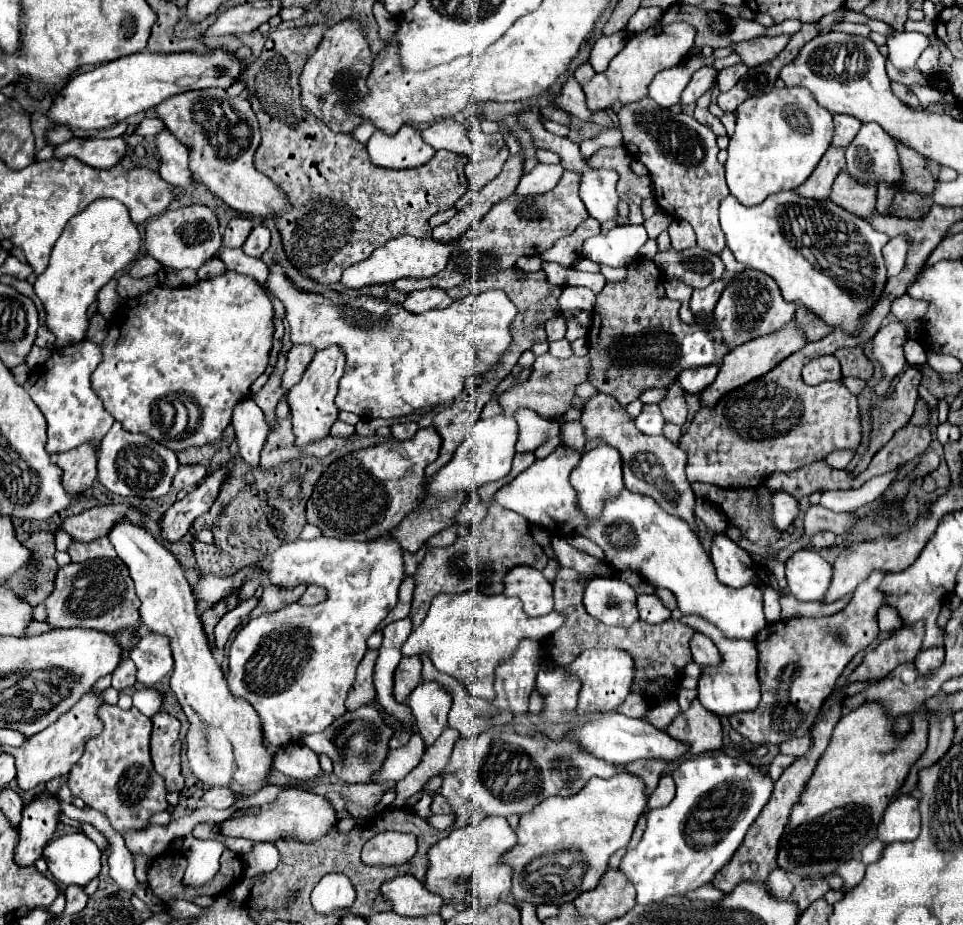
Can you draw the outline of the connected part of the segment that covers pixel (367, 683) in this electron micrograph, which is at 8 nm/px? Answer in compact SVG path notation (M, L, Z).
M367 651L363 655L363 661L357 667L357 679L351 687L351 693L347 697L347 711L355 711L375 699L375 687L373 687L373 667L375 667L377 651Z

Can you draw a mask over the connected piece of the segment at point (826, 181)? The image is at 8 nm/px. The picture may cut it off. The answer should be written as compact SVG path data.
M829 147L823 159L819 161L819 165L815 167L815 173L811 173L811 177L803 185L799 185L795 193L807 199L817 199L817 201L827 199L831 185L837 173L843 171L843 167L845 167L845 151L837 147Z

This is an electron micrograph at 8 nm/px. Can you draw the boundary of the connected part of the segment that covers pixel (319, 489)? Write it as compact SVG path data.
M425 427L407 441L391 439L333 461L321 473L307 501L307 523L319 527L325 537L337 539L371 541L385 535L419 503L425 467L437 459L439 445L439 433Z

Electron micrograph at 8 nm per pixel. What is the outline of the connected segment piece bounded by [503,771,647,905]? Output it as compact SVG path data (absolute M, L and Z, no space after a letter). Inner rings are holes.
M621 771L619 775L615 775L615 777L611 777L611 779L599 779L599 777L595 777L595 779L591 779L591 781L589 781L589 783L587 783L587 785L585 785L585 787L583 787L583 789L581 789L581 791L579 791L577 795L573 795L573 797L569 797L569 799L561 799L561 797L547 797L545 801L541 801L539 805L535 805L535 809L531 809L531 813L525 813L525 815L523 815L523 817L519 819L519 827L517 827L517 845L515 845L513 849L509 849L509 851L507 851L505 855L503 855L503 863L505 863L505 865L511 865L511 867L513 867L513 875L511 875L511 879L513 879L513 887L511 887L511 895L513 895L513 897L515 897L517 901L527 901L527 903L531 903L531 905L543 905L543 903L551 903L551 905L563 905L563 903L569 903L569 901L573 901L575 897L579 897L579 895L581 895L583 891L589 891L589 889L595 889L595 885L597 885L597 883L601 881L601 877L603 877L603 873L607 871L607 863L609 863L609 857L611 857L611 855L613 855L613 853L615 853L617 849L621 849L621 847L627 847L627 843L631 841L631 833L633 833L633 827L635 827L635 823L637 823L637 819L639 819L639 815L641 815L641 813L645 811L645 807L647 807L647 795L645 795L645 785L643 785L643 781L641 781L639 777L633 777L633 775L629 775L629 773L625 773L625 771ZM561 851L579 851L579 853L581 853L581 857L579 857L579 863L583 863L583 875L581 875L581 877L573 877L573 875L569 877L569 873L557 873L557 859L555 859L555 857L553 857L553 859L549 857L549 869L545 871L547 875L543 875L543 861L541 861L541 859L543 859L545 855L553 855L553 853L561 853Z

